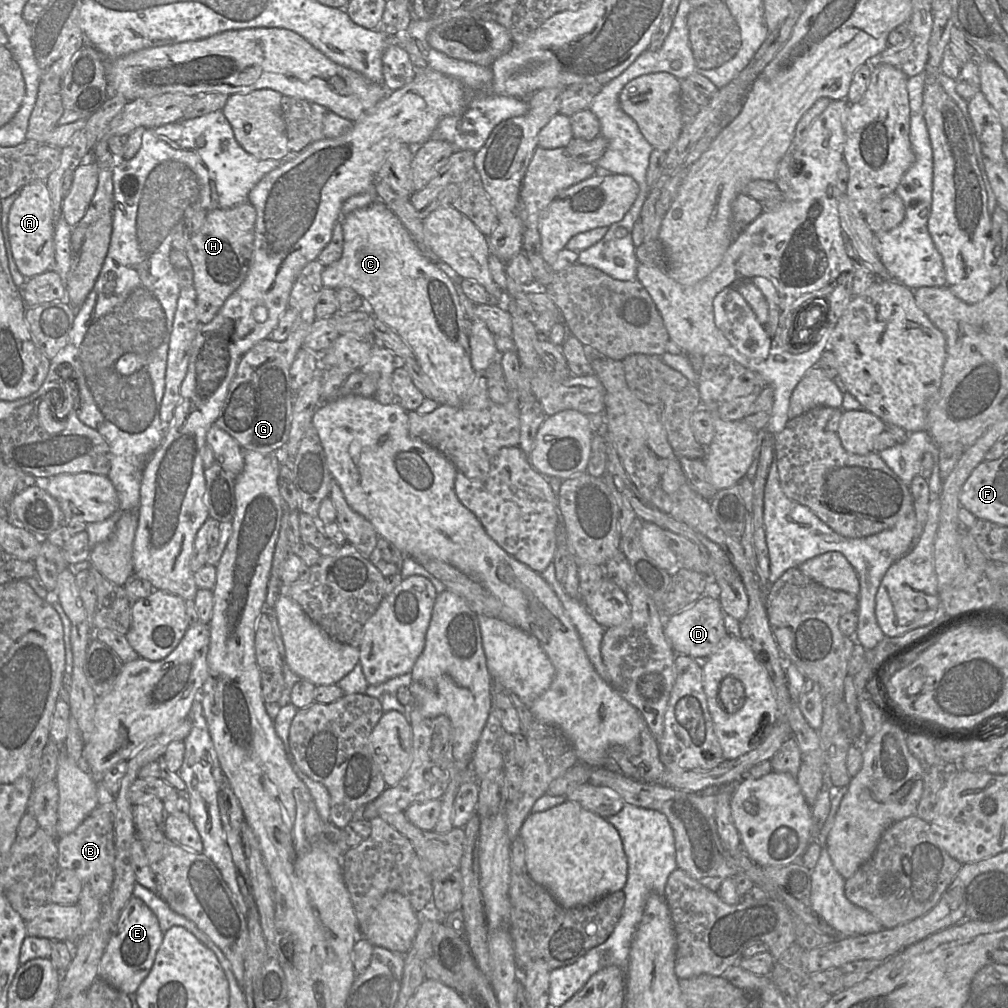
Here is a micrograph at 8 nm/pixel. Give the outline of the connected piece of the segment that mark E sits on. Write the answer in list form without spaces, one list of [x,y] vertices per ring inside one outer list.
[[[132,897],[122,910],[116,933],[109,940],[101,957],[98,979],[126,995],[135,993],[151,971],[163,935],[153,911],[142,900]]]

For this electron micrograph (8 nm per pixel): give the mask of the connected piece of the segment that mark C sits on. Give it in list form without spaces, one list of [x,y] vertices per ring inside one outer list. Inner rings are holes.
[[[377,199],[366,208],[357,209],[342,221],[343,253],[335,263],[324,267],[323,287],[350,288],[365,301],[370,313],[397,332],[412,349],[423,372],[440,392],[439,404],[462,406],[476,379],[483,373],[474,370],[471,363],[470,330],[472,319],[463,308],[449,272],[430,260],[416,245],[395,213]]]

